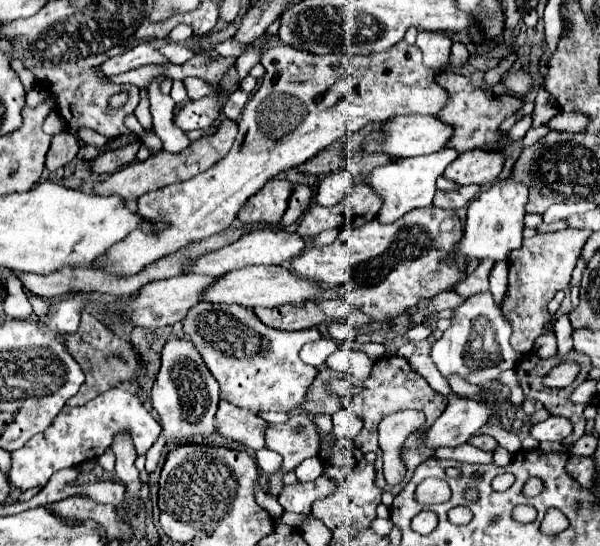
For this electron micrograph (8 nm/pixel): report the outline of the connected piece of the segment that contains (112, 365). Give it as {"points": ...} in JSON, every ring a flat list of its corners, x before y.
{"points":[[86,310,80,314,78,332,64,336,64,346,70,352,70,356,80,364,80,368,86,376,86,382,82,384,78,394,68,400,68,404,86,404,92,398,96,398,98,394,114,388,118,382,134,380,138,374,142,374,142,366,138,364,130,344,126,340,118,338,106,324,102,324,98,318,94,318]]}

